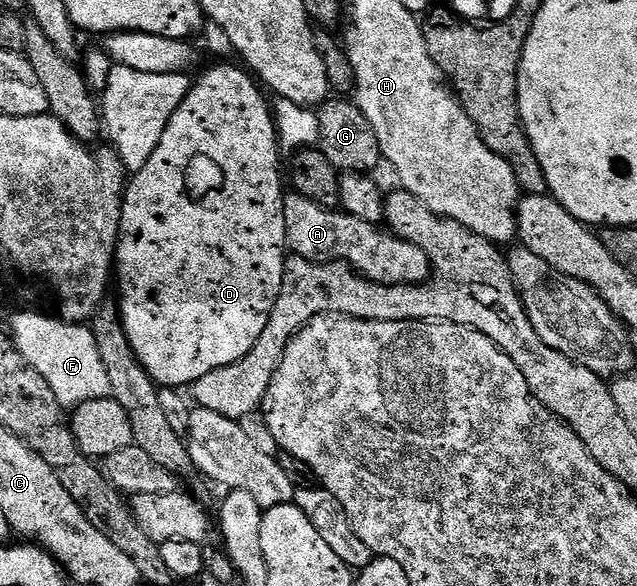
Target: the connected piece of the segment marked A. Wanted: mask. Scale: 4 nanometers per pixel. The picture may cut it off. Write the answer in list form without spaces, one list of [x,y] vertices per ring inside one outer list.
[[[295,193],[285,194],[284,216],[286,217],[286,247],[292,255],[300,255],[303,259],[310,259],[315,263],[345,262],[359,271],[370,281],[380,283],[383,287],[393,287],[403,283],[426,283],[432,273],[432,263],[426,253],[418,245],[410,245],[410,241],[399,239],[391,230],[383,229],[374,223],[362,221],[362,217],[354,217],[343,209],[323,207],[310,201],[304,195]]]

